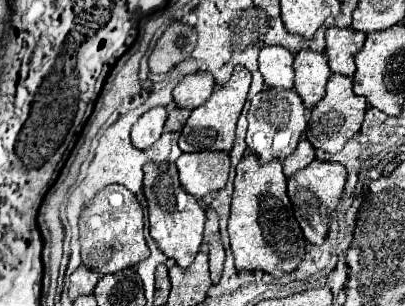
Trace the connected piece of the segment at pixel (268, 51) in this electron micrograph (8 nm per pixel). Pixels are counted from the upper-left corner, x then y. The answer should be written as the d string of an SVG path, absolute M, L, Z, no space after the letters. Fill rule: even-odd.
M263 46L259 52L259 72L269 86L293 88L293 54L283 46Z

